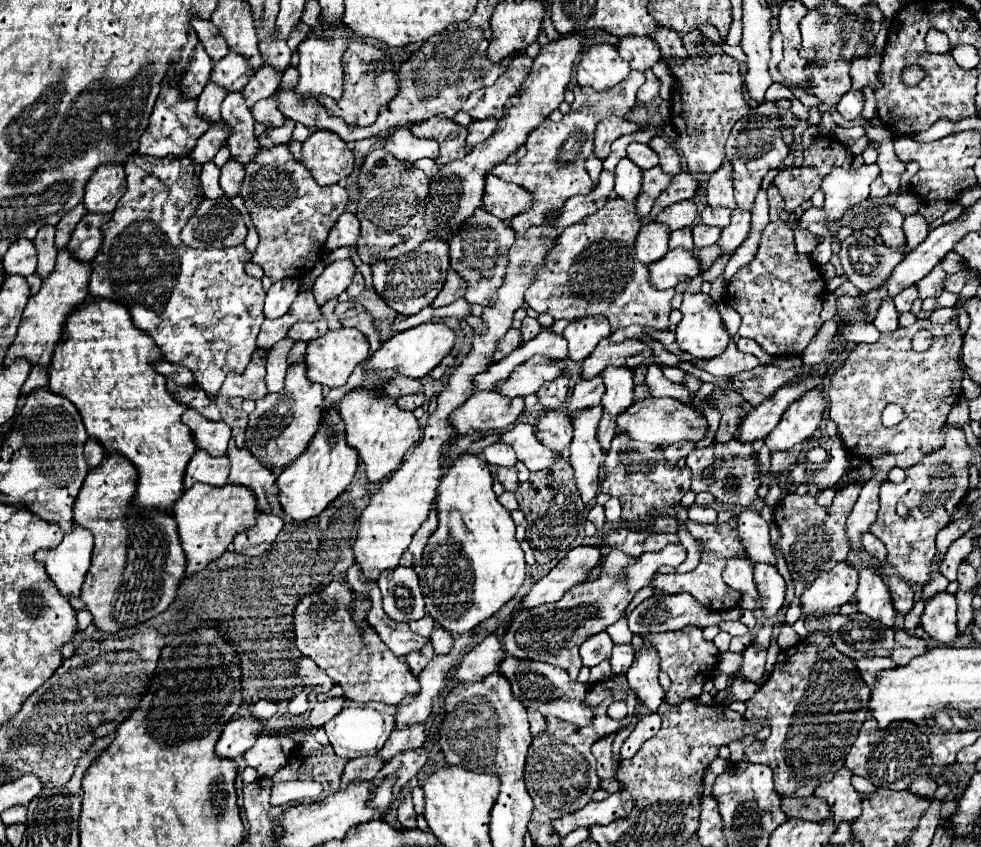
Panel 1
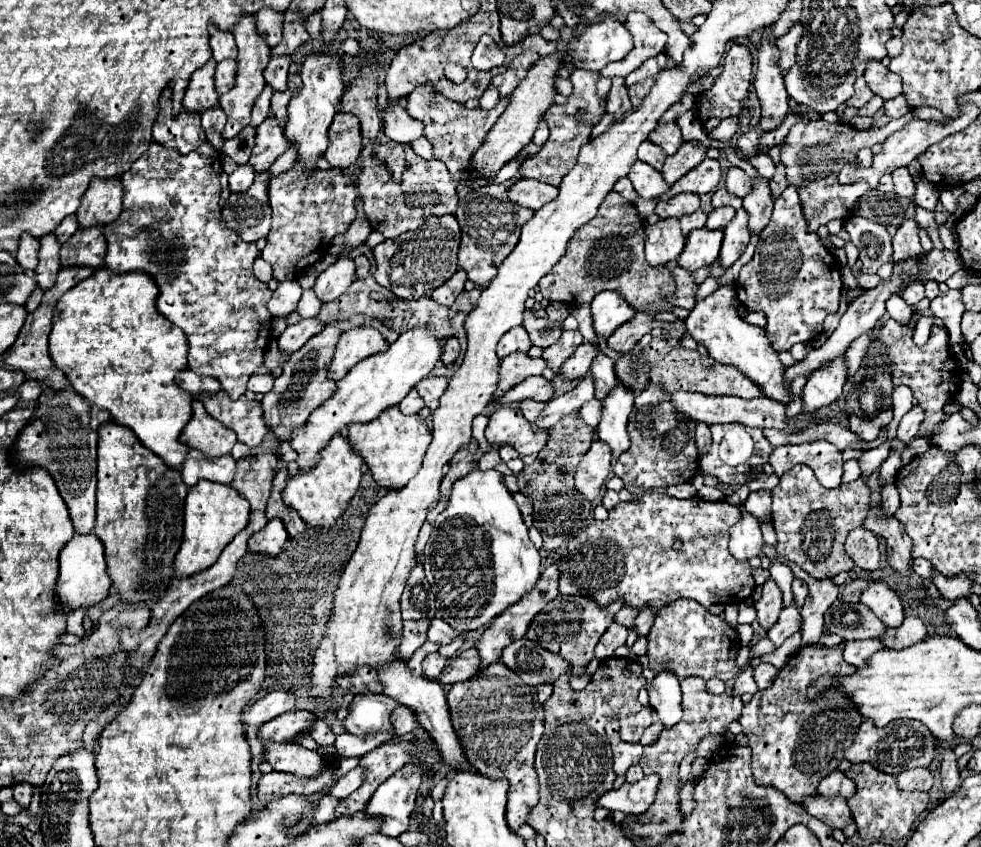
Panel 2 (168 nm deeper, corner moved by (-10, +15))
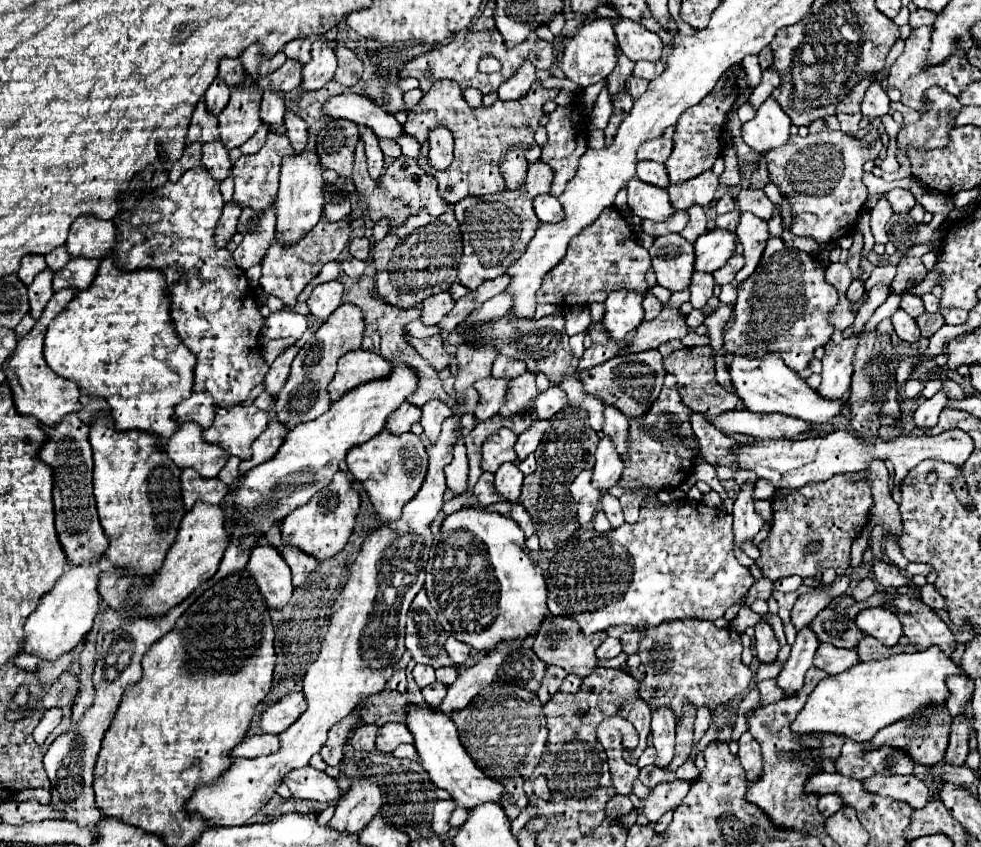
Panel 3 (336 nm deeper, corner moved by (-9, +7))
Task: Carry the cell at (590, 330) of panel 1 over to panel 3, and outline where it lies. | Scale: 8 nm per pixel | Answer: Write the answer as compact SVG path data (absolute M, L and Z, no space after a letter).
M620 289L608 295L608 299L604 301L606 315L602 321L612 339L622 341L630 331L634 331L644 321L644 297L646 295L632 293L628 289Z

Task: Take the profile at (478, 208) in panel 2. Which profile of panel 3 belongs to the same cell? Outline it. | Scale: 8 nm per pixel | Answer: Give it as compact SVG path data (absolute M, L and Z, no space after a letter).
M536 161L528 165L526 183L520 189L502 191L484 197L466 197L454 205L456 219L462 231L462 241L464 241L464 253L458 265L458 281L464 287L468 289L480 287L484 281L504 275L506 269L516 259L520 259L520 255L528 247L528 241L534 237L540 225L532 201L536 195L550 193L552 177L554 177L552 169L542 161Z

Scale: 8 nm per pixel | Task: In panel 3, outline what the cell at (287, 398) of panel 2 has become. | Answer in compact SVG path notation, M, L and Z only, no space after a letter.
M342 303L322 323L322 327L316 333L312 333L312 337L300 347L300 353L294 357L290 377L274 403L276 415L288 429L294 429L300 423L312 421L328 411L330 397L326 387L336 373L336 363L344 353L360 349L362 339L364 339L364 315L360 307L352 303Z

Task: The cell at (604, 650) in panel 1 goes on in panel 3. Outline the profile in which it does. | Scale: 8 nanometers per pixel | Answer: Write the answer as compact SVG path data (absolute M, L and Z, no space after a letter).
M606 637L606 639L602 641L602 645L596 649L596 657L598 657L598 659L612 659L612 657L618 657L620 651L622 651L620 639Z

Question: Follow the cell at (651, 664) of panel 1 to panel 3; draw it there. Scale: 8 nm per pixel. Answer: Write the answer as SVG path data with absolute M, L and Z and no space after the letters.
M662 707L652 711L652 745L656 749L656 767L666 767L674 757L674 727L672 709Z

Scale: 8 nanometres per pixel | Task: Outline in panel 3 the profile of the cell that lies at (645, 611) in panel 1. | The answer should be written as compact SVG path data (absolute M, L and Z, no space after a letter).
M630 631L630 633L622 633L620 635L620 643L622 643L622 651L626 655L632 655L638 651L638 643L640 643L640 631Z

